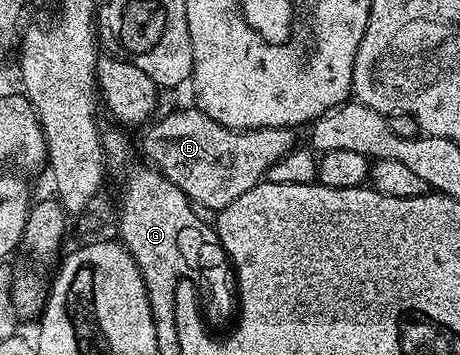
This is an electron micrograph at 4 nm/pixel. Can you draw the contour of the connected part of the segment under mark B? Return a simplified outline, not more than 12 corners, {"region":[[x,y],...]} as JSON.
{"region":[[189,106],[146,131],[146,157],[219,210],[297,147],[293,129],[234,129]]}

